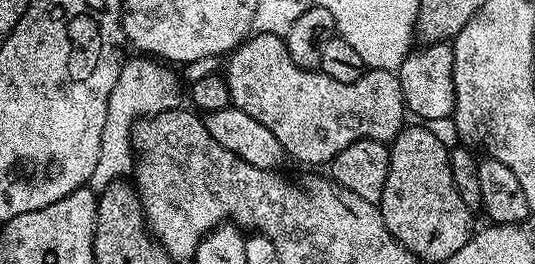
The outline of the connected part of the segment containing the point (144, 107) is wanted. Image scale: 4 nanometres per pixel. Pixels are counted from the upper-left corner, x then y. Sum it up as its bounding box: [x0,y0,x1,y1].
[90,58,182,194]

